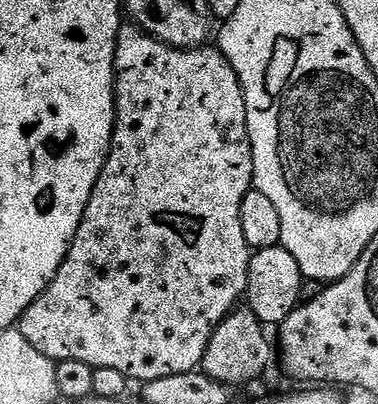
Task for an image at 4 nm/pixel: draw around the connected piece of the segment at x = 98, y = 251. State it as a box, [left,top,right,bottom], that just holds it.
[18,24,254,384]

